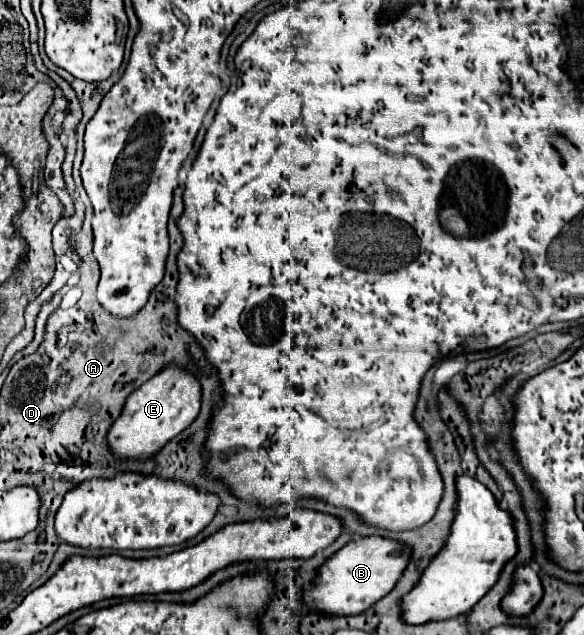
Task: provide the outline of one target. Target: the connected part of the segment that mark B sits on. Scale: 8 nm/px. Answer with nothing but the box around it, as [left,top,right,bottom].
[303,535,411,615]

